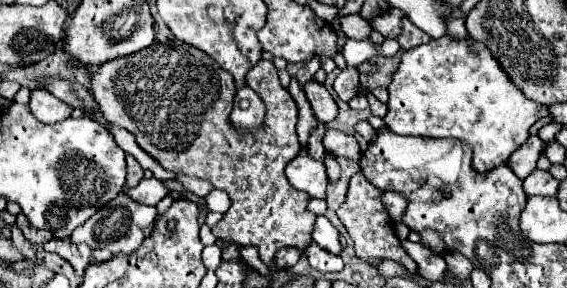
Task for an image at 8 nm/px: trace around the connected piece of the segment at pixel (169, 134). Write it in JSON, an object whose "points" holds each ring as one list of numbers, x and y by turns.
{"points":[[175,38,165,44,155,42,147,50,141,50,139,54,117,58,115,62,107,62,107,66,99,66,97,74,93,76,91,92,95,94,95,100,99,102,103,116,111,124,117,124,129,130,135,136,137,144,155,160,159,160,159,164,165,170,171,170,175,174,205,178,217,190,227,192,231,198,231,206,225,212,223,220,213,226,213,234,223,240,233,240,241,246,257,246,261,260,265,264,271,264,273,256,281,248,295,246,299,250,305,250,305,246,311,242,315,214,307,210,307,204,311,198,295,190,285,176,285,166,301,150,297,142,297,132,295,132,297,112,299,112,295,100,279,84,277,68,271,60,259,60,247,74,247,84,267,104,267,122,263,130,237,132,229,124,229,112,233,108,233,96,235,96,235,84,231,74,227,74,205,52]]}

